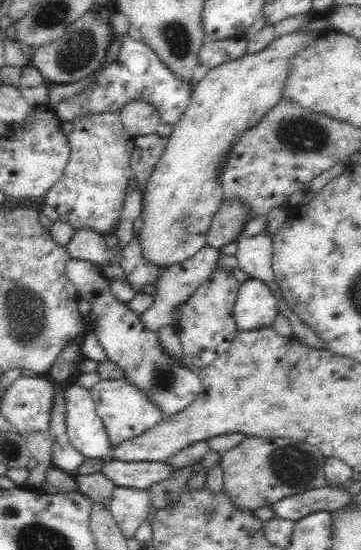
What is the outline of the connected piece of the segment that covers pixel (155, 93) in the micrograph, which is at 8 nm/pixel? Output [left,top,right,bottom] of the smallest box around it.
[54,33,193,125]

